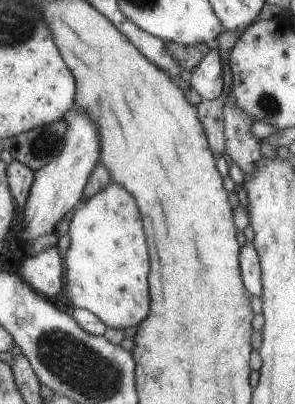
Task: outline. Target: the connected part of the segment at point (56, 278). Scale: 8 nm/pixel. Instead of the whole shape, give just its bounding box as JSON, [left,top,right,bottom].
[17,245,62,298]

